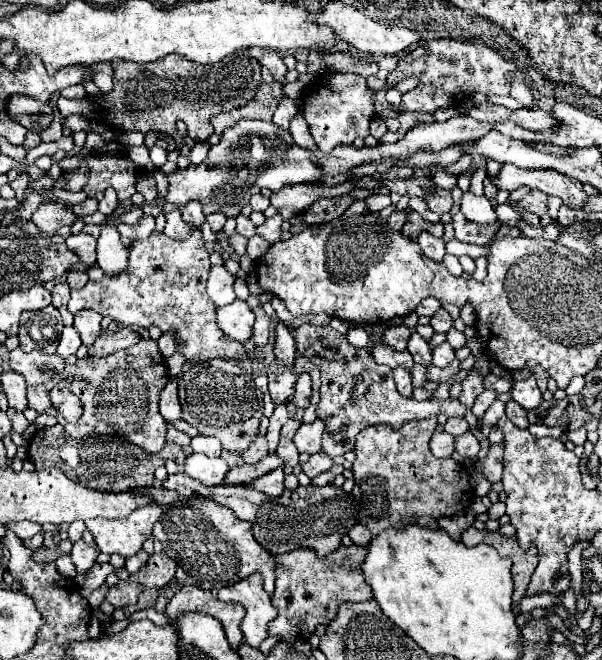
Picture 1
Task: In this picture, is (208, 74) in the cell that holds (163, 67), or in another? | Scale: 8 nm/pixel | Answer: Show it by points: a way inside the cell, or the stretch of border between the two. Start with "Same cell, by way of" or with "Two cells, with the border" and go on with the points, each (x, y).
Same cell, by way of (185, 73)

